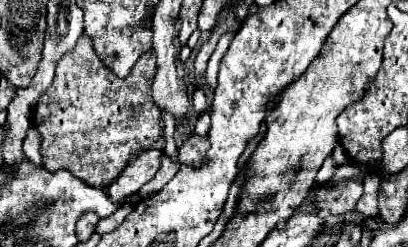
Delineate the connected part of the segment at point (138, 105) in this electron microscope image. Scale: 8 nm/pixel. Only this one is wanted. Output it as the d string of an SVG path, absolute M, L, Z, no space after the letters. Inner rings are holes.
M81 35L75 49L67 53L55 69L55 79L51 87L39 97L39 103L35 107L33 123L37 131L41 133L41 159L43 167L47 171L59 171L67 169L77 179L83 179L91 187L109 187L121 173L121 169L127 165L127 161L133 155L139 155L147 151L161 135L163 135L163 121L161 111L155 105L151 97L151 85L157 73L155 65L155 53L145 53L129 77L119 79L115 77L105 65L101 65L99 57L95 55L93 41L89 35Z

